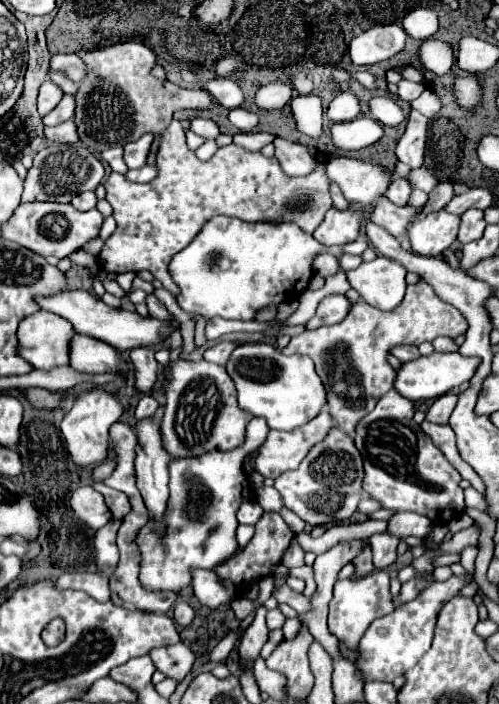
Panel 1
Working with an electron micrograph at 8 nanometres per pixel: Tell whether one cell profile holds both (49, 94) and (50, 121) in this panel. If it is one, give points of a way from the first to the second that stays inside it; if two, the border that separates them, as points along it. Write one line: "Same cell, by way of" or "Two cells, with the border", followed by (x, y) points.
Two cells, with the border (42, 116), (54, 111), (64, 94)

